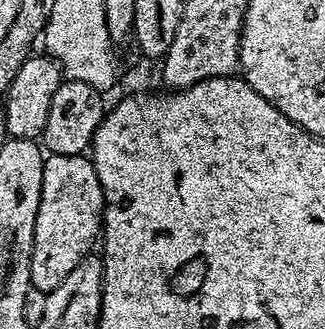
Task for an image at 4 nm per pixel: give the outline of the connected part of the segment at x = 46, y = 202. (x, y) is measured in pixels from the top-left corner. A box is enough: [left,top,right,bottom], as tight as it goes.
[31,153,103,294]

